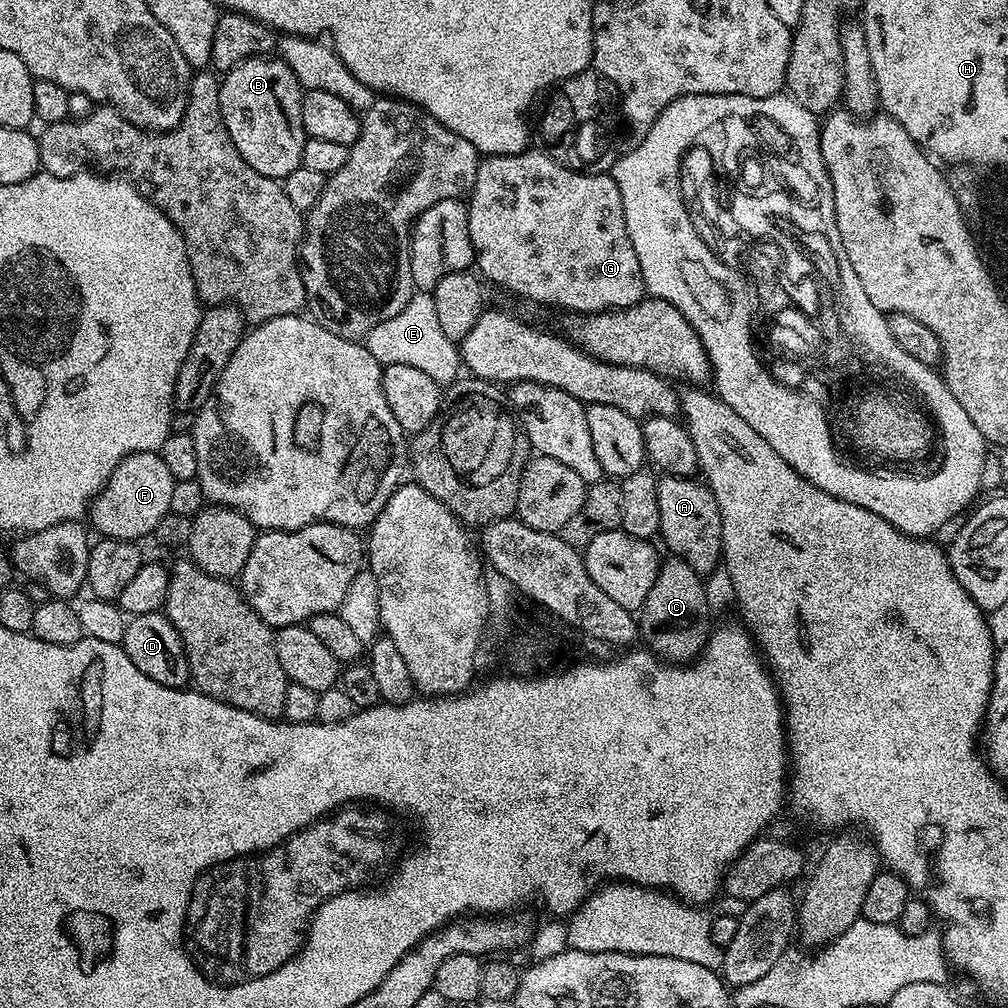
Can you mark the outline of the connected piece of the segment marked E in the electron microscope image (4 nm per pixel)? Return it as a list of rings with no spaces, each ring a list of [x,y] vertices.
[[[415,293],[406,308],[368,332],[365,347],[381,366],[408,365],[424,370],[441,386],[453,383],[461,371],[462,362],[457,343],[442,331],[431,293]]]

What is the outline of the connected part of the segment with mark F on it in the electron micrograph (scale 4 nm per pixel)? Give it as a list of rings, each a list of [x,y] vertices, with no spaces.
[[[136,452],[128,455],[115,468],[108,487],[92,501],[88,511],[88,519],[93,524],[91,527],[96,528],[105,539],[136,542],[146,535],[149,537],[162,518],[171,513],[170,501],[175,485],[176,480],[159,453]]]

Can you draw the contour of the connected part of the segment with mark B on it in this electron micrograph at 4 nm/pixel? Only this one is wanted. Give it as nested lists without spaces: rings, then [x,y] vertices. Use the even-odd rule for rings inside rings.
[[[255,56],[223,73],[220,109],[224,125],[238,154],[242,154],[258,174],[283,181],[301,167],[306,139],[302,120],[305,91],[298,78],[294,78],[294,70],[279,58]]]

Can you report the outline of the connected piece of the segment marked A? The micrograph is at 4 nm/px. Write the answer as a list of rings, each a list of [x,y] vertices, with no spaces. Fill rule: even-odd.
[[[664,476],[656,485],[656,493],[658,494],[658,518],[660,519],[659,539],[664,539],[665,546],[672,551],[669,553],[671,553],[675,559],[681,560],[690,566],[691,570],[694,570],[701,578],[707,578],[711,572],[716,571],[722,564],[722,553],[720,551],[720,547],[722,546],[722,524],[720,522],[720,515],[718,514],[718,502],[714,498],[714,494],[708,488],[707,483],[690,476]]]

